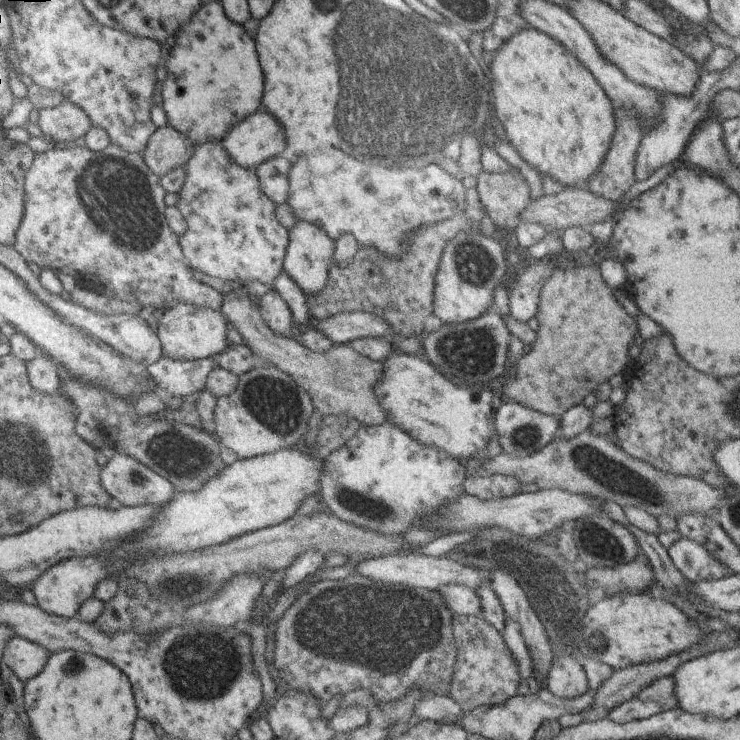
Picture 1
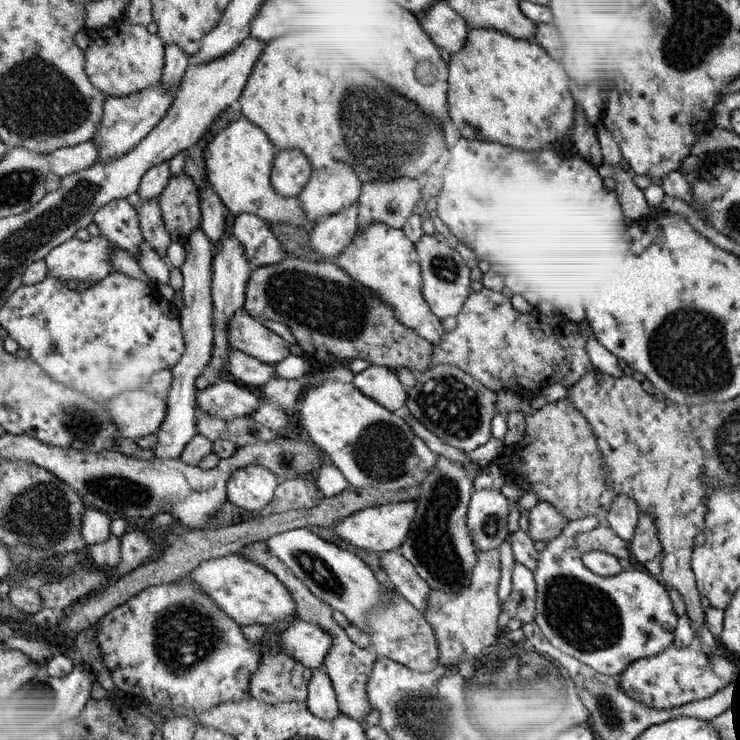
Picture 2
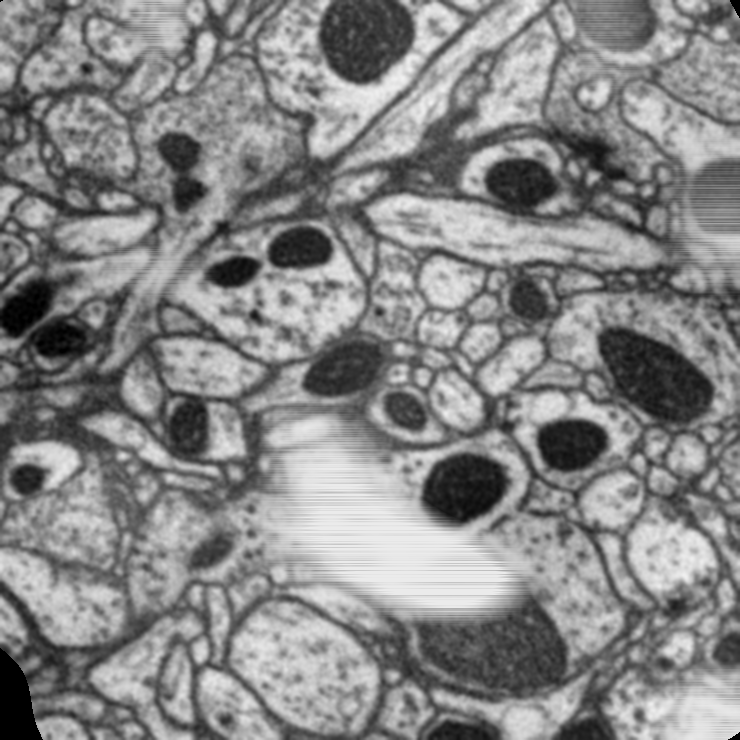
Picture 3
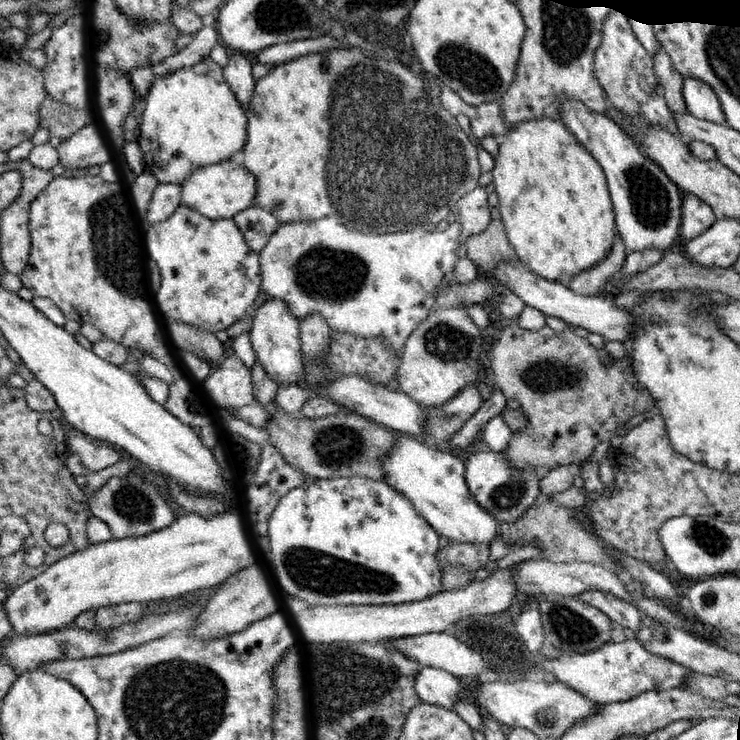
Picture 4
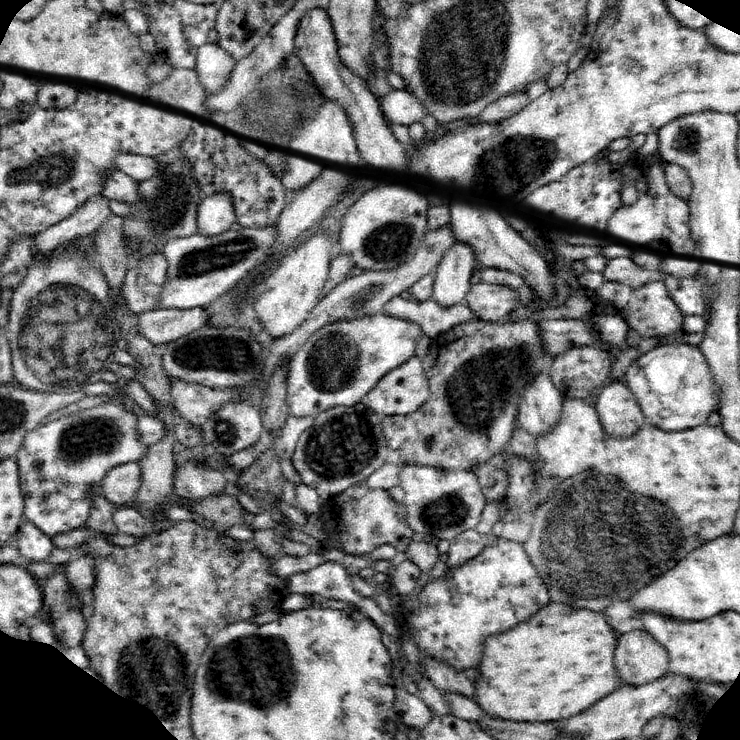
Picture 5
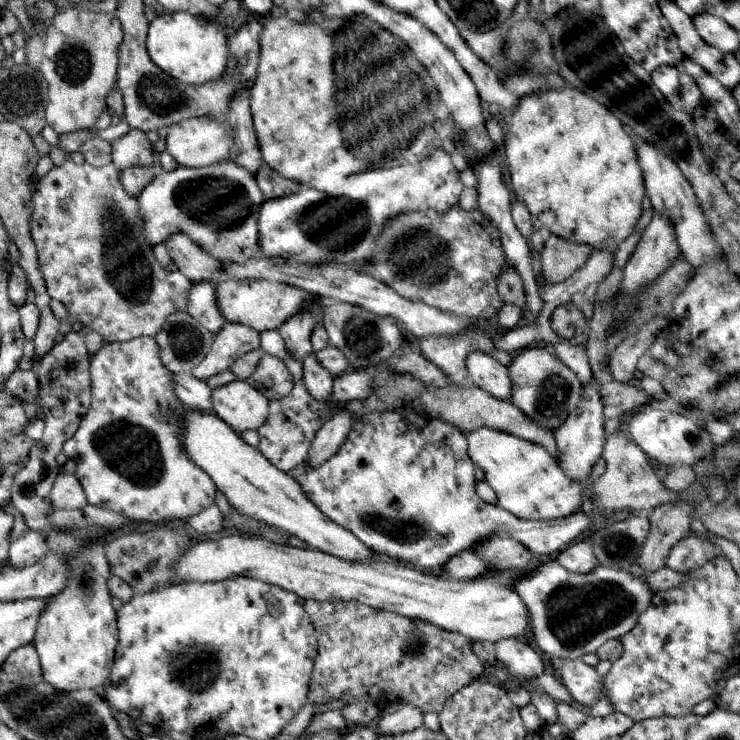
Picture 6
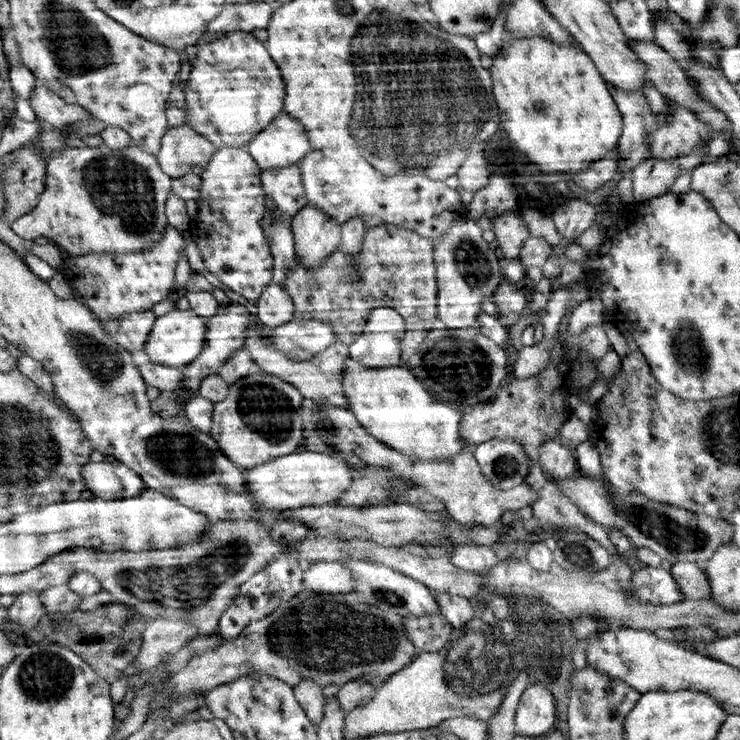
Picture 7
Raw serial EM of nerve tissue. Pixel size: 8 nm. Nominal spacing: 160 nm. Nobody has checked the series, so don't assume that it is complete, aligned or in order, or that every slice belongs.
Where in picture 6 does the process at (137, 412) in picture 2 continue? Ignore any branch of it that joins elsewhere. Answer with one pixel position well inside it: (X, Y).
(266, 306)

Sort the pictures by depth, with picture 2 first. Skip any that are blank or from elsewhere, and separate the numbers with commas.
2, 5, 7, 1, 4, 3, 6

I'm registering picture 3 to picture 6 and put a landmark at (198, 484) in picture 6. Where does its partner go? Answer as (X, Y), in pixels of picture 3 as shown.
(456, 191)

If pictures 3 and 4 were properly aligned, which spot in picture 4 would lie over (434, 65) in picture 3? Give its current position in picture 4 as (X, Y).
(131, 640)

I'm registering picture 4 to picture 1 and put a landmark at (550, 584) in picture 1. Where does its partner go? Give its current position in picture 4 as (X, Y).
(509, 658)

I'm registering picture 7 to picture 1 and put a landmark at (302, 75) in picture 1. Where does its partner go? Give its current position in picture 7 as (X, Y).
(310, 81)

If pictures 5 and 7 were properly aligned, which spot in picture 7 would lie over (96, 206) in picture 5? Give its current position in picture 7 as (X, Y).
(357, 695)

